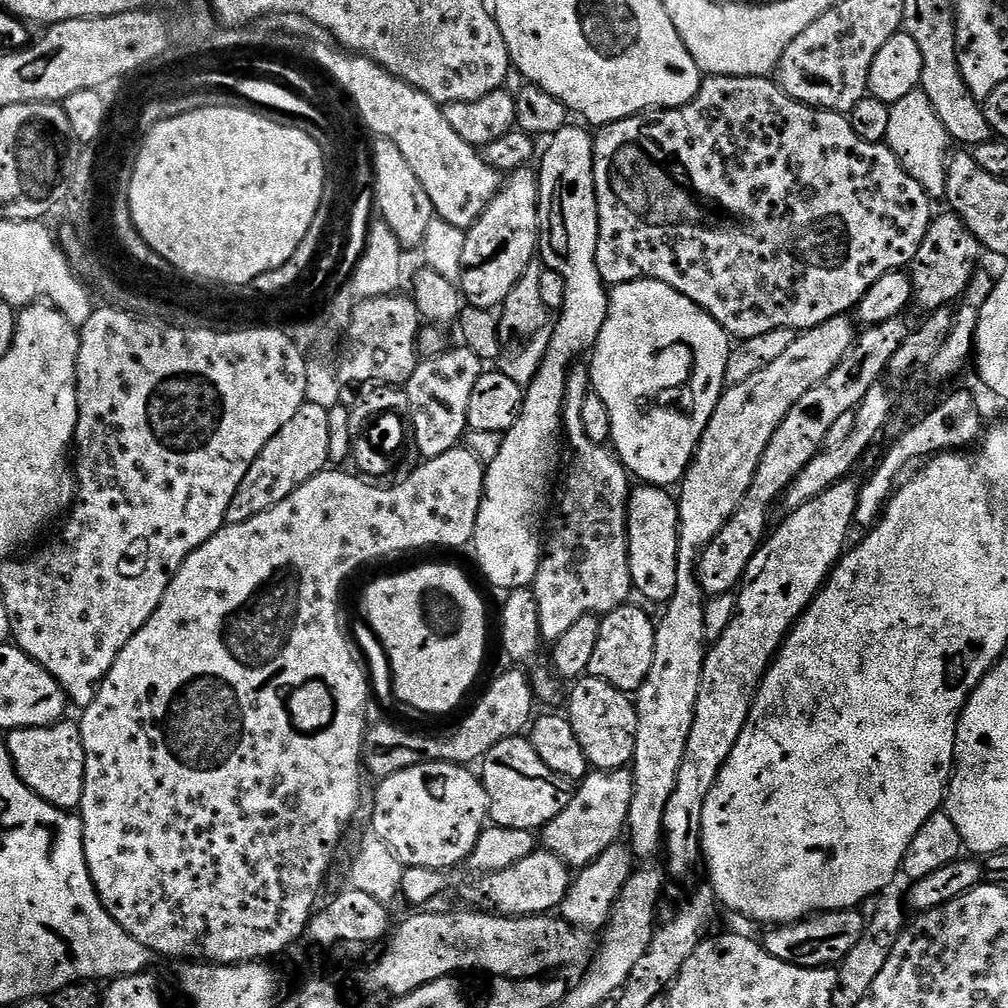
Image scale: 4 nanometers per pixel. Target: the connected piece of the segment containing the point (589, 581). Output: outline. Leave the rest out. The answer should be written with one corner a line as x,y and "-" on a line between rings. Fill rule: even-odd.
573,367
566,382
566,398
564,399
563,435
566,444
572,447
572,457
567,457
566,472
568,477
558,488
558,499
554,504
556,521
551,521
552,532
544,540
544,551
540,557
536,580
530,585
536,596
540,634
545,641
559,640
578,618
589,614
603,614
629,603
633,595
632,575
630,574
630,554
628,553
628,497
630,495
630,473
620,461
611,447
590,442
586,438
586,430
582,430
582,402
586,402
592,387
592,377
587,367

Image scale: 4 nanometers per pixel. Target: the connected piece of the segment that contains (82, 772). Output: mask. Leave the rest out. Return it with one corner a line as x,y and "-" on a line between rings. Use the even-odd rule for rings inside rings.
61,722
41,728
13,728
7,733
8,753
18,778
55,808
79,809
86,778
86,754
79,723

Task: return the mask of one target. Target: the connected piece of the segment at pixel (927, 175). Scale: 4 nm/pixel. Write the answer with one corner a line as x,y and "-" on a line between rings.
919,88
891,105
890,110
889,129
885,143
900,160
906,172
923,186
931,199
943,199
946,169
950,159
950,141
941,120
934,114
929,98
926,97
924,90

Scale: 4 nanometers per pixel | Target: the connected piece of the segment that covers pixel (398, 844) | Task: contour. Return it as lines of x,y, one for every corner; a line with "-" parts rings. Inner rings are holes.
429,762
415,764
406,770
383,777
376,788
376,797
372,800
371,835
386,842
388,849
398,857
401,864
413,868
439,868
452,870
455,864
463,865
474,850
480,833
489,823
488,795
484,781
472,773
471,767
451,762

